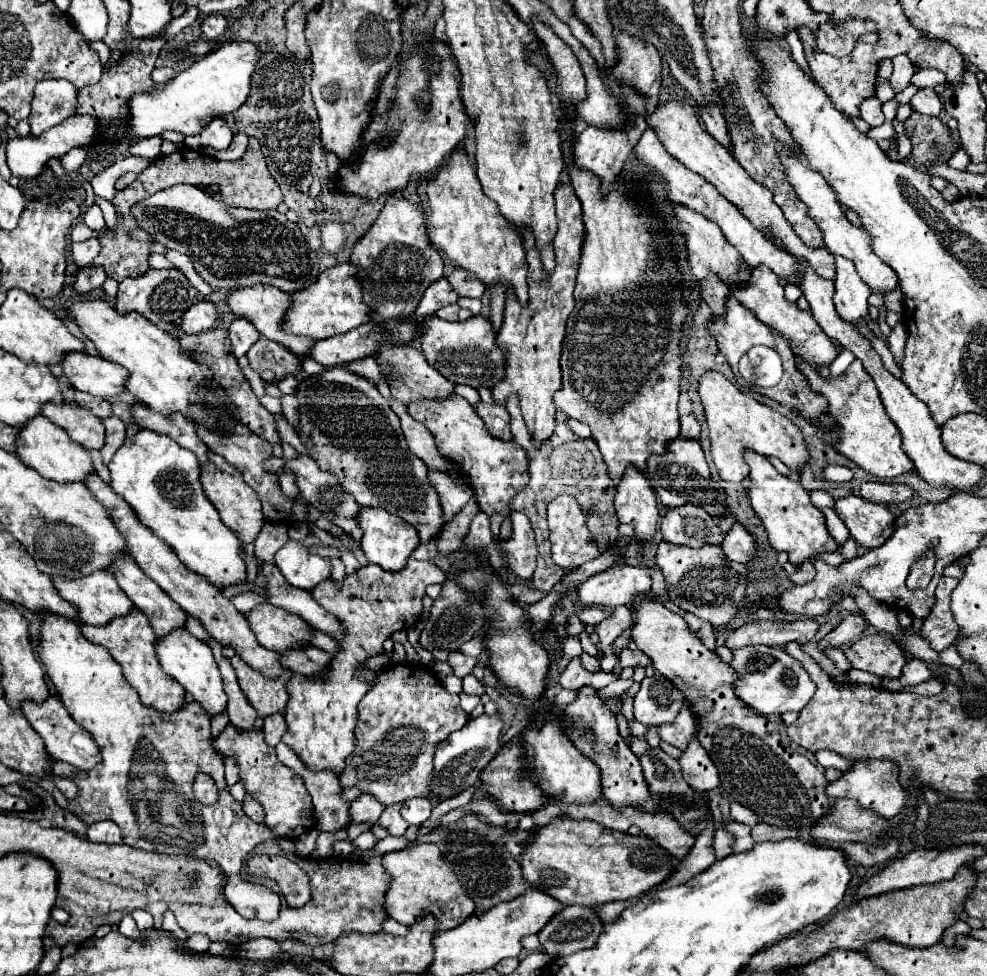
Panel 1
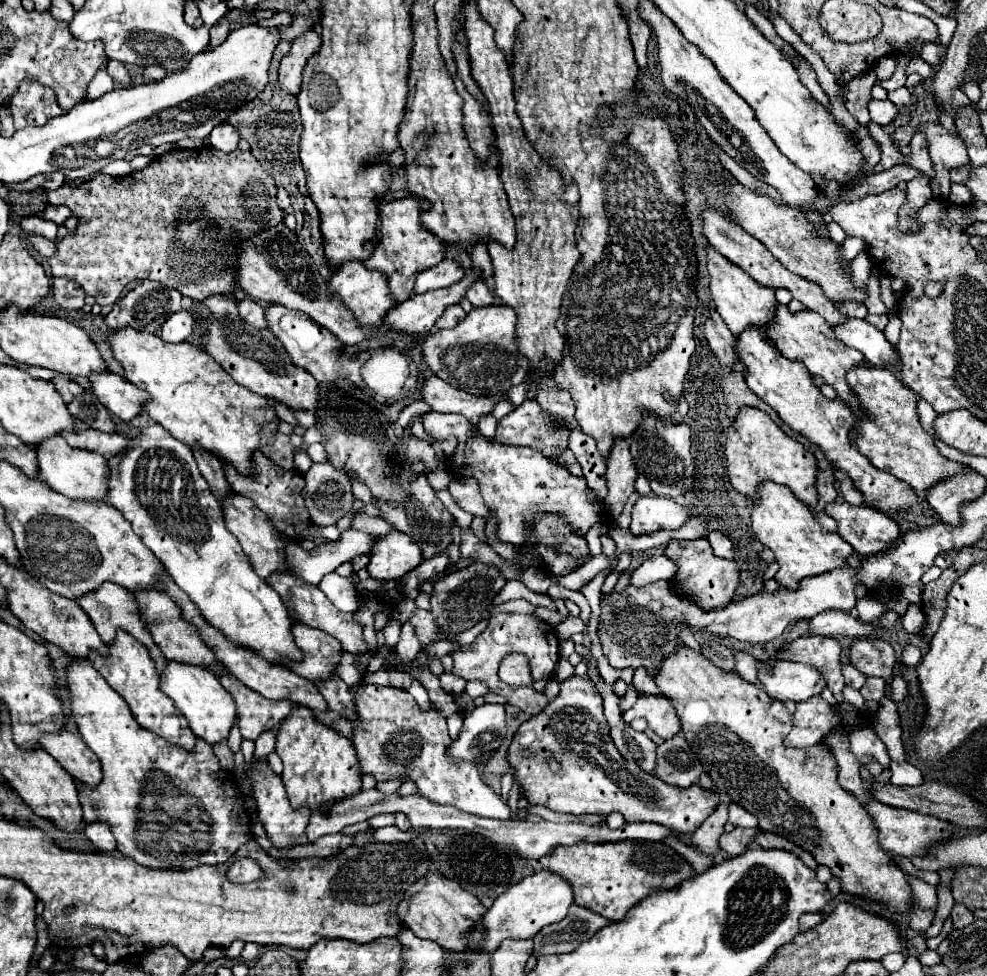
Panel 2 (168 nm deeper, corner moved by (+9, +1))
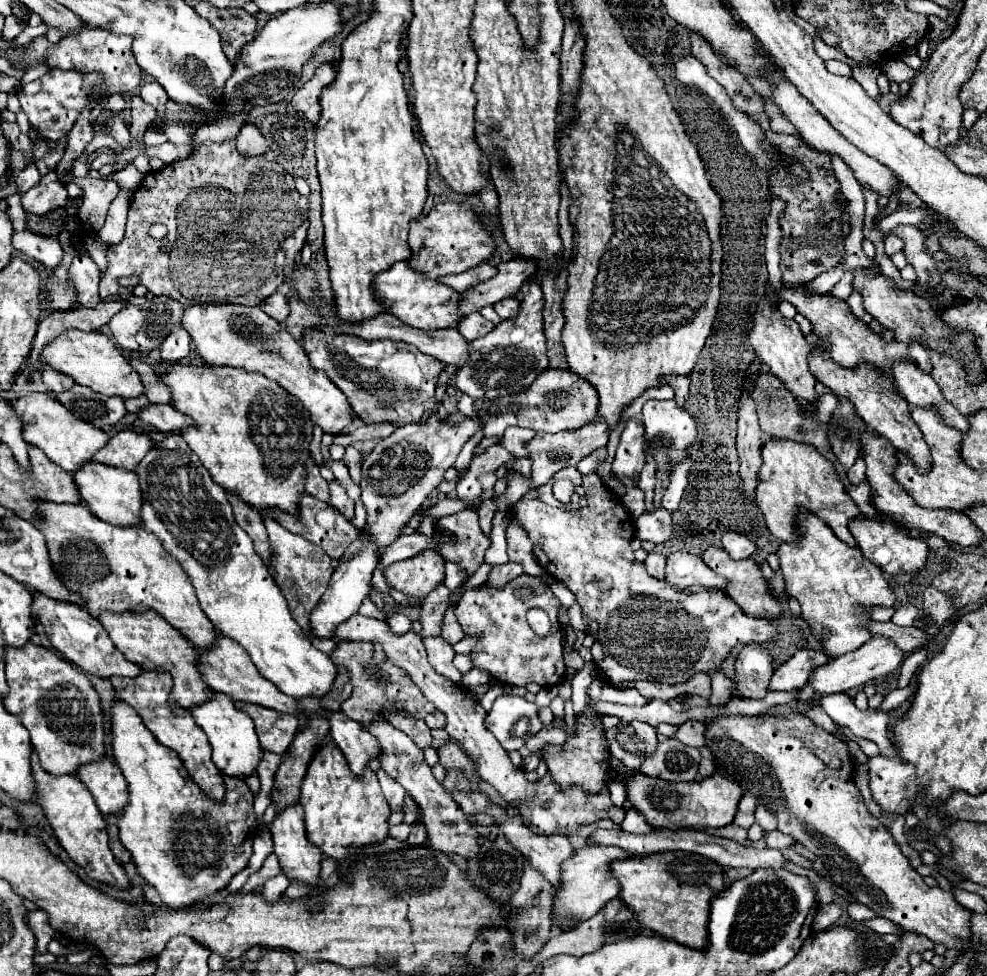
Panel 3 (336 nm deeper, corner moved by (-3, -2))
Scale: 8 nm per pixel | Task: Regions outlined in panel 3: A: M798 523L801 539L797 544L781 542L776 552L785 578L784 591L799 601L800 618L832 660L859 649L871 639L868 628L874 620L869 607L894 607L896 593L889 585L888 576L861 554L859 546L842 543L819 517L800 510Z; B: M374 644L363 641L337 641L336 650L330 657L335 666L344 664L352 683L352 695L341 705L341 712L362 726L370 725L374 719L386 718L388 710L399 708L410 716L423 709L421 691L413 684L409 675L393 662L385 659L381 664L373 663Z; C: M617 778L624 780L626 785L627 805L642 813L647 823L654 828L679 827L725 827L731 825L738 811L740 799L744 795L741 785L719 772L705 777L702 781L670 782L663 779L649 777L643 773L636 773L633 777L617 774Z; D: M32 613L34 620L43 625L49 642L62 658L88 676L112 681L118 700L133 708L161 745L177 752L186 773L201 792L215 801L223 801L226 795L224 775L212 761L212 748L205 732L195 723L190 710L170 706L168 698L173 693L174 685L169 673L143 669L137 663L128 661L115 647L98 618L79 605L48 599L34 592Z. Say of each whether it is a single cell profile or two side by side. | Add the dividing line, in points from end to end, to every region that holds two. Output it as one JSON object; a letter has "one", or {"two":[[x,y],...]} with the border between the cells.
{"A":"one","B":"one","C":"one","D":{"two":[[144,670],[134,677],[113,675],[109,679]]}}

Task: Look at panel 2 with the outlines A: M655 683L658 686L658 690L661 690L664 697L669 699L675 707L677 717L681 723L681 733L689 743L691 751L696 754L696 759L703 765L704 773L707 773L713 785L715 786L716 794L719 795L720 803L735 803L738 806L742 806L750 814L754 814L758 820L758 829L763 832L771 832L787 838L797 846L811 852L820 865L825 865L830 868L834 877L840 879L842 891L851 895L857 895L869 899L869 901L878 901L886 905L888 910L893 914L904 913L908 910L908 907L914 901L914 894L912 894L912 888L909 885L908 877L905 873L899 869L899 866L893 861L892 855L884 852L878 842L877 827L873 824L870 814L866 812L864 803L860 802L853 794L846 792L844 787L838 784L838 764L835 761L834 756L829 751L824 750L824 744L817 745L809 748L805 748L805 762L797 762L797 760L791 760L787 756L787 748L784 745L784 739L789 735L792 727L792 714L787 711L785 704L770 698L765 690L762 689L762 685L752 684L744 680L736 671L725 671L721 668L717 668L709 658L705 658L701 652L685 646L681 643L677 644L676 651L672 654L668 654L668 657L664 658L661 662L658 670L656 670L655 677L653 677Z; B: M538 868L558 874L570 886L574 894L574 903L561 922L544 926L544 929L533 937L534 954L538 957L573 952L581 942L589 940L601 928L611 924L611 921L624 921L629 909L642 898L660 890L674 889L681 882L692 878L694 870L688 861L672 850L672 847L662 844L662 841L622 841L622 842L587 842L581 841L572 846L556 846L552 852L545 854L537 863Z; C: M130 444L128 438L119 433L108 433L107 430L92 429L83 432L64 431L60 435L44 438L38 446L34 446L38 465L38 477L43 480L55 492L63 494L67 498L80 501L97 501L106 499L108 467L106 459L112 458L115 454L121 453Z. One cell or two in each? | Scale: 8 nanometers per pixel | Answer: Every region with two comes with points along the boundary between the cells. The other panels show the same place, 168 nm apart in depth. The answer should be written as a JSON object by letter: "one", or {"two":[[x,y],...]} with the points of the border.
{"A":"one","B":{"two":[[574,902],[576,905],[581,905],[599,913],[610,921]]},"C":{"two":[[61,434],[72,447],[89,449],[106,458]]}}

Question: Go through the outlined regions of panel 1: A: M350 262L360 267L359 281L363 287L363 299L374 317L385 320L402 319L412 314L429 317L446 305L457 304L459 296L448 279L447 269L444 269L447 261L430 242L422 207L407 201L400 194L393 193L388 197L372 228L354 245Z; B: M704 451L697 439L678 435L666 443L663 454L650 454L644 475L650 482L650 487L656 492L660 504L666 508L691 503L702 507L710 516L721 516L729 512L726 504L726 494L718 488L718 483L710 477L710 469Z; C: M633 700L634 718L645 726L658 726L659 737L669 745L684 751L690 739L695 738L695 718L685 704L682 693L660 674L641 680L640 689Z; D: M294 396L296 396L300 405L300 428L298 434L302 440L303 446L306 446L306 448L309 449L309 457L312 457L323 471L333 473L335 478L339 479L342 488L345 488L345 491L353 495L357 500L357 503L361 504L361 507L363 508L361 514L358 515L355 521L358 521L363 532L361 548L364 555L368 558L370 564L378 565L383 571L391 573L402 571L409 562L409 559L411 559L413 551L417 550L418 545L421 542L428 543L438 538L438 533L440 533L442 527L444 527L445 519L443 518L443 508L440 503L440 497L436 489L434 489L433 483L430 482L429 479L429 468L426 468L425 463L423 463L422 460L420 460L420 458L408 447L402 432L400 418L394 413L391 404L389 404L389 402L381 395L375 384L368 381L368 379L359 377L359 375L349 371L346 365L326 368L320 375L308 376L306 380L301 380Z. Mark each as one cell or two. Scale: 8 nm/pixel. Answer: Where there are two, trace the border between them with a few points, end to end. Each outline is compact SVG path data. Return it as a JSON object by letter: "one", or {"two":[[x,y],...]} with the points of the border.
{"A":{"two":[[446,273],[443,273],[434,280],[423,291],[414,311],[415,313]]},"B":"one","C":{"two":[[684,703],[671,722],[658,726]]},"D":{"two":[[362,507],[378,507],[406,520],[417,533],[420,542]]}}

